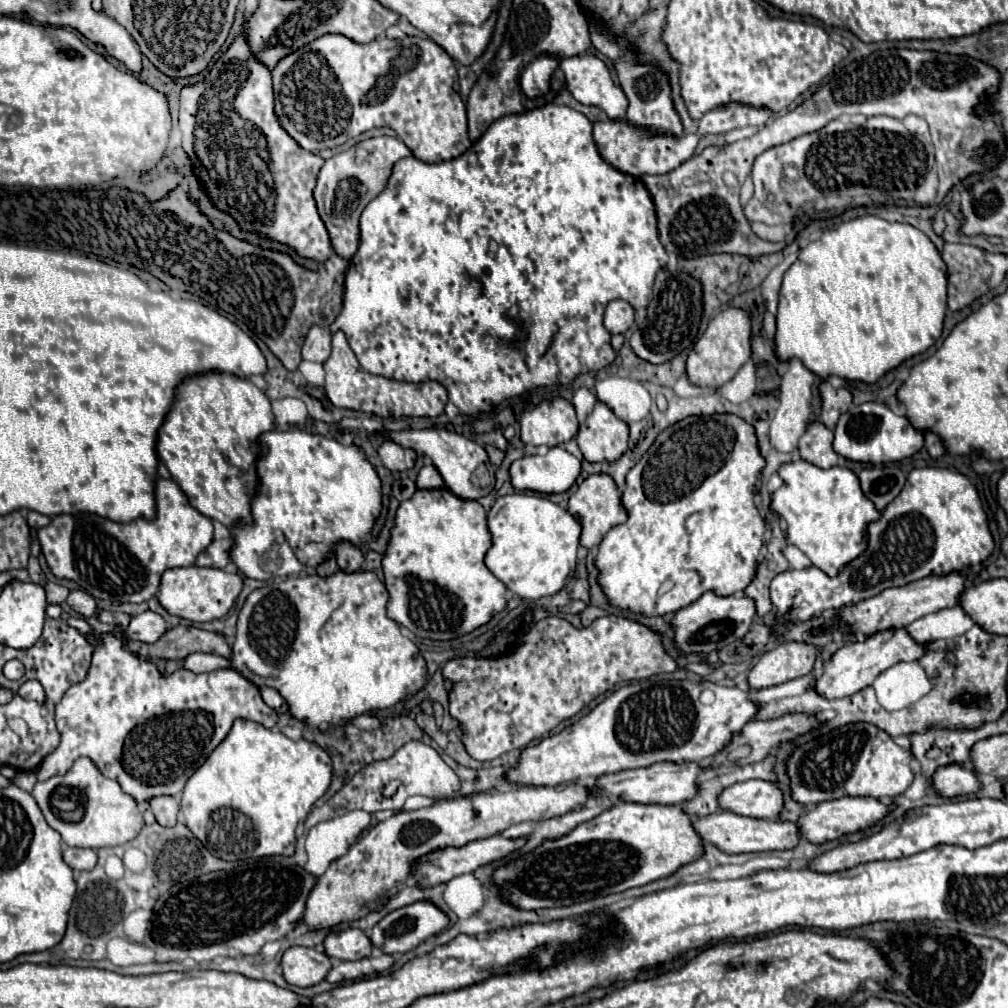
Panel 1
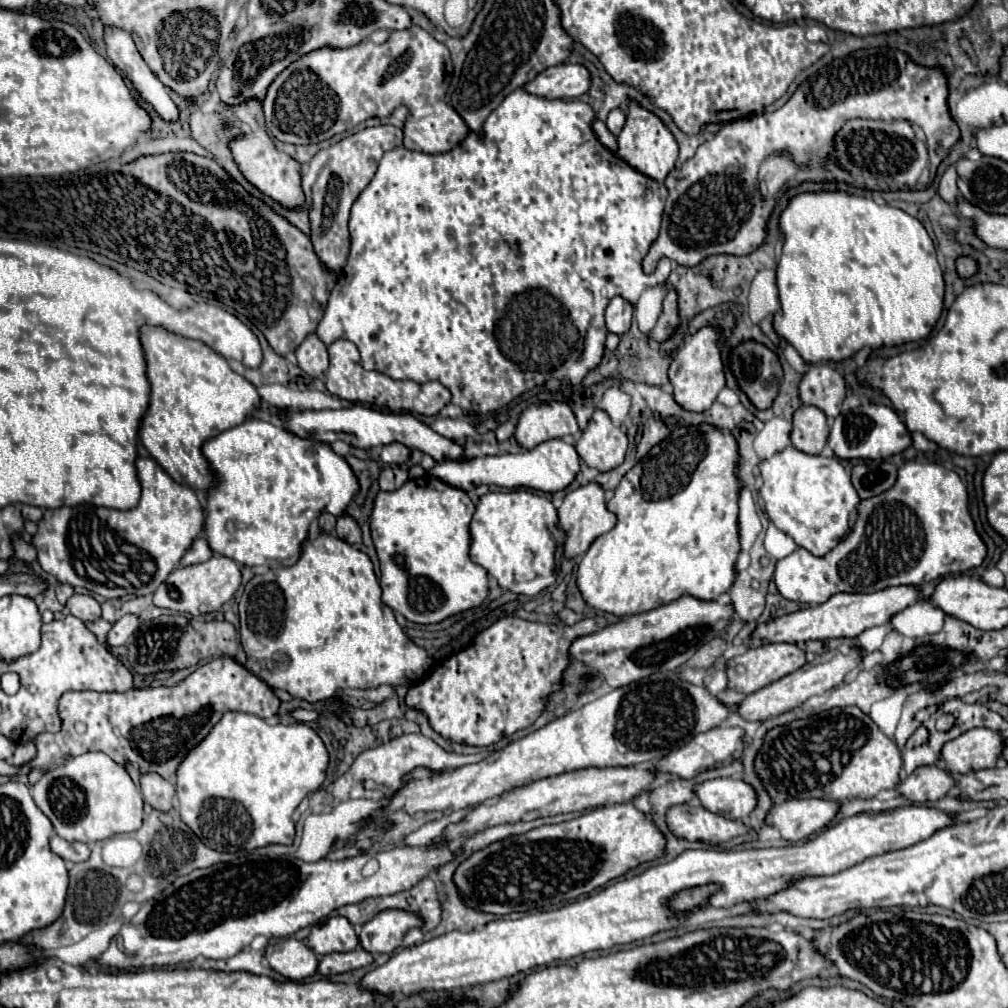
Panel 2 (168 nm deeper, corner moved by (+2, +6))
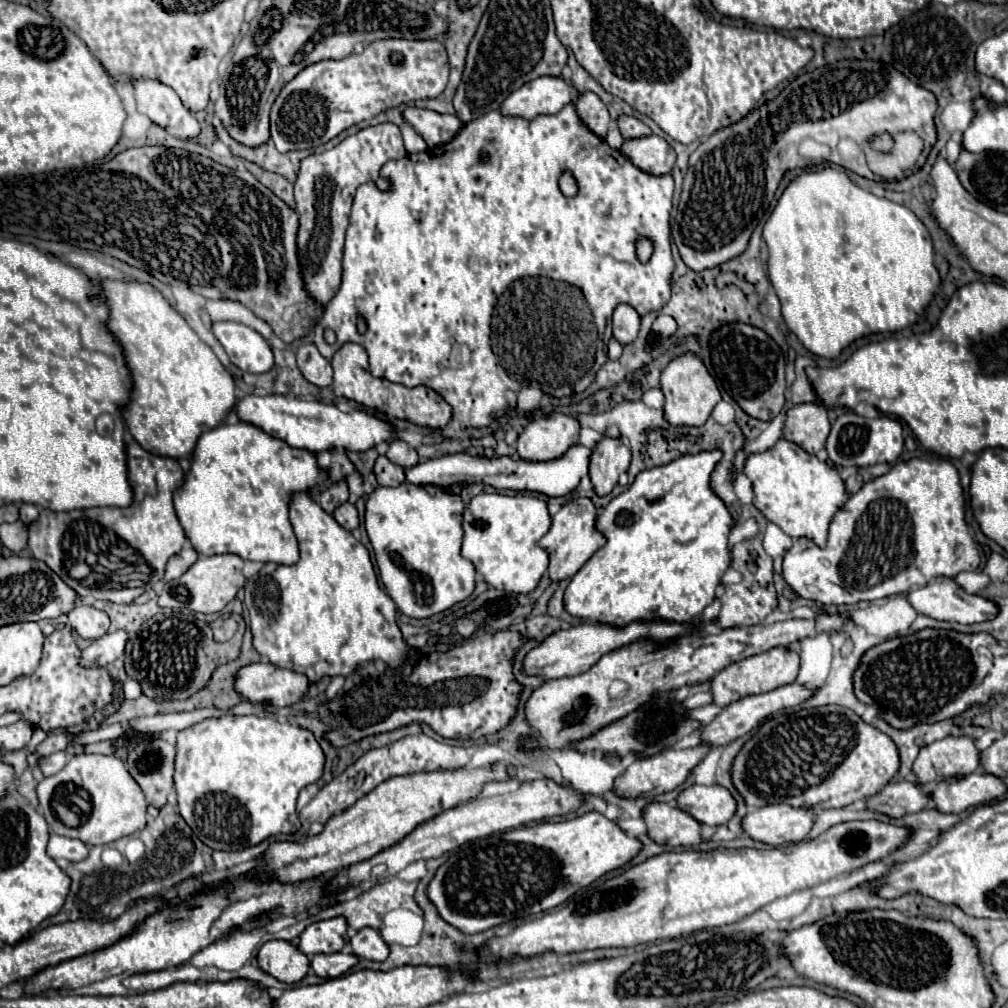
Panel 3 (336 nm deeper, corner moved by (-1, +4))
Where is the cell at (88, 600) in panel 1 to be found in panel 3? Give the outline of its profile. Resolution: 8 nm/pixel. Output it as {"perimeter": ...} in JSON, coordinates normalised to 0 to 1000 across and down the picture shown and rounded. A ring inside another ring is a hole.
{"perimeter":[[[73,601],[67,607],[67,619],[81,631],[87,635],[95,635],[101,629],[107,627],[109,621],[109,613],[105,607],[93,603],[93,601]]]}

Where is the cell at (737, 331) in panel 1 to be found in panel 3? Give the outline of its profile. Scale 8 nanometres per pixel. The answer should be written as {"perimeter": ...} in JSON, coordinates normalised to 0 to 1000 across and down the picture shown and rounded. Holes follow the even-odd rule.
{"perimeter":[[[679,349],[673,355],[669,355],[655,373],[657,379],[657,387],[661,393],[661,401],[659,401],[659,413],[665,421],[675,421],[675,423],[694,423],[702,417],[702,413],[706,411],[708,403],[714,399],[714,387],[708,379],[708,375],[704,373],[702,365],[698,363],[696,355],[688,349]]]}

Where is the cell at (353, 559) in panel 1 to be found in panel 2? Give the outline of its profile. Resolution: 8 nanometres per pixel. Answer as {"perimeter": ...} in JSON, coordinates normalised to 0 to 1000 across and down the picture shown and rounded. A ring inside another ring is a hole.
{"perimeter":[[[346,510],[334,512],[332,528],[334,528],[334,532],[336,532],[338,536],[342,536],[342,538],[346,538],[346,540],[358,538],[358,524],[356,524],[356,520],[354,520]]]}

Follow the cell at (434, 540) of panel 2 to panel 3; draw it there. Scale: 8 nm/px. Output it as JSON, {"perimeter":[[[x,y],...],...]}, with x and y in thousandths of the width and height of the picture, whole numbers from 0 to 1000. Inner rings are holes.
{"perimeter":[[[401,478],[393,484],[375,482],[365,498],[363,498],[363,528],[367,532],[373,560],[377,565],[377,575],[383,583],[383,589],[391,595],[395,605],[407,613],[427,613],[435,607],[444,605],[446,601],[462,595],[470,583],[472,583],[472,563],[466,556],[458,554],[456,542],[460,534],[458,526],[458,508],[462,506],[462,500],[458,494],[442,484],[421,480],[413,482],[407,478]]]}

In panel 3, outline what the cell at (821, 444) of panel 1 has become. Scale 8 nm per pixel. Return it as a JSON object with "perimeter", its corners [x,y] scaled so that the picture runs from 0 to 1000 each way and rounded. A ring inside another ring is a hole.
{"perimeter":[[[792,401],[780,411],[778,433],[802,450],[810,450],[817,444],[821,429],[823,417],[815,401]]]}

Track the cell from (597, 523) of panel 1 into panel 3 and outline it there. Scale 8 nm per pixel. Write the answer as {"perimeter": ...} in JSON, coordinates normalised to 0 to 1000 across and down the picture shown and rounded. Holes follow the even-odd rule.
{"perimeter":[[[569,494],[563,500],[556,504],[556,508],[550,510],[548,514],[548,524],[544,530],[536,536],[536,540],[544,546],[546,550],[546,563],[544,571],[550,577],[556,577],[560,573],[567,573],[579,560],[581,556],[601,540],[601,532],[591,526],[591,512],[593,504],[585,494]]]}

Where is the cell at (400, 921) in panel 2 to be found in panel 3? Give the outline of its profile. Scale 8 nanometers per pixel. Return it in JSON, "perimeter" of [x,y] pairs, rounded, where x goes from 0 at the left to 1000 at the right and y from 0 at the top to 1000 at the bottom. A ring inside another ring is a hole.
{"perimeter":[[[373,921],[355,923],[355,927],[351,931],[347,931],[347,938],[355,950],[363,950],[363,952],[379,954],[387,946],[385,937],[379,933],[379,929]]]}

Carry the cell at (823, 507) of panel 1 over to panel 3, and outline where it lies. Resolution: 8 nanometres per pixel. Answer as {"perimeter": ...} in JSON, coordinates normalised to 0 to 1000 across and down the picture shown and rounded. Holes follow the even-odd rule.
{"perimeter":[[[772,437],[764,446],[746,450],[738,460],[738,468],[746,476],[748,502],[762,518],[774,522],[784,534],[802,534],[812,544],[817,544],[821,522],[833,502],[841,496],[839,480],[823,458],[813,458],[792,440]]]}

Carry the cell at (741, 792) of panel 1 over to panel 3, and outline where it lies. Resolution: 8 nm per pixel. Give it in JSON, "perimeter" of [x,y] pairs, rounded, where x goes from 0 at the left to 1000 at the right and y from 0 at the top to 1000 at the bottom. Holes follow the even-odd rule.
{"perimeter":[[[688,778],[673,790],[673,802],[687,808],[700,819],[714,819],[720,817],[730,808],[730,794],[722,782],[708,778],[708,780],[694,780]]]}

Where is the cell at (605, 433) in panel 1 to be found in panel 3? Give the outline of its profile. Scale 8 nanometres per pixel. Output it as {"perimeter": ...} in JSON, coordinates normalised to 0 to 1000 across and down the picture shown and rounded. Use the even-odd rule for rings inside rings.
{"perimeter":[[[599,433],[585,450],[585,474],[593,492],[603,490],[611,480],[613,472],[625,462],[625,444],[607,433]]]}

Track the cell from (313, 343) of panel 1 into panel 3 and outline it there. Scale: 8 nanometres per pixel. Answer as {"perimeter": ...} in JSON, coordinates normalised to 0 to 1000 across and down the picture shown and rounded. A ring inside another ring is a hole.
{"perimeter":[[[302,339],[296,347],[294,347],[294,355],[296,355],[296,365],[300,369],[300,373],[313,381],[313,383],[327,383],[329,381],[329,363],[327,357],[323,357],[313,341],[310,339]]]}

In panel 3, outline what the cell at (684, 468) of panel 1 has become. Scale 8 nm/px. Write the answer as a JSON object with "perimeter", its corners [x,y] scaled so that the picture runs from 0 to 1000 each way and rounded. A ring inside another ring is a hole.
{"perimeter":[[[714,446],[677,450],[655,464],[637,466],[625,484],[597,504],[591,524],[601,532],[601,540],[567,571],[560,587],[560,603],[577,615],[593,615],[619,621],[627,615],[671,615],[687,617],[710,593],[710,583],[722,565],[726,552],[722,532],[728,520],[716,494],[706,486],[704,472],[714,458]]]}

